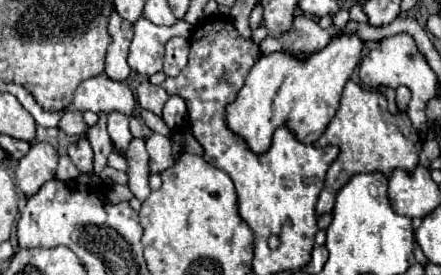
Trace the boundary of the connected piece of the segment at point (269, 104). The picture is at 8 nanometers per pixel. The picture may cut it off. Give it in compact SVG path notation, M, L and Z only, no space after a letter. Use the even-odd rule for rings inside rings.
M335 35L323 49L299 59L295 53L275 51L261 55L253 65L235 103L227 105L227 125L247 141L255 153L267 151L273 131L287 125L303 143L313 143L333 119L345 83L361 61L363 39L357 35Z

